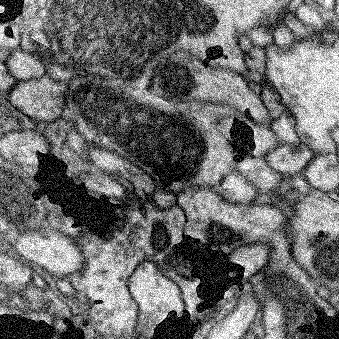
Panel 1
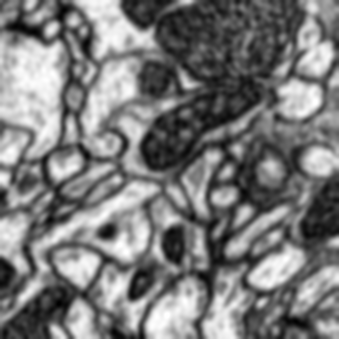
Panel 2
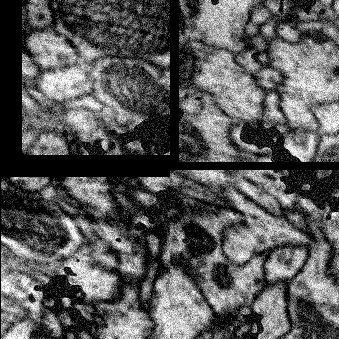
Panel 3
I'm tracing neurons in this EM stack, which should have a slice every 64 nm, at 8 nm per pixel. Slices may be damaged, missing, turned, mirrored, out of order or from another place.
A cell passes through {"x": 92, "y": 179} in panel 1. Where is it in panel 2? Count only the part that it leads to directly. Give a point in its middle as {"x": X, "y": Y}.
{"x": 225, "y": 198}

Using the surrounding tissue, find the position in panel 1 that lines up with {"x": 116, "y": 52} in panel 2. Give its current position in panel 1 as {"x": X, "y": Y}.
{"x": 222, "y": 64}

